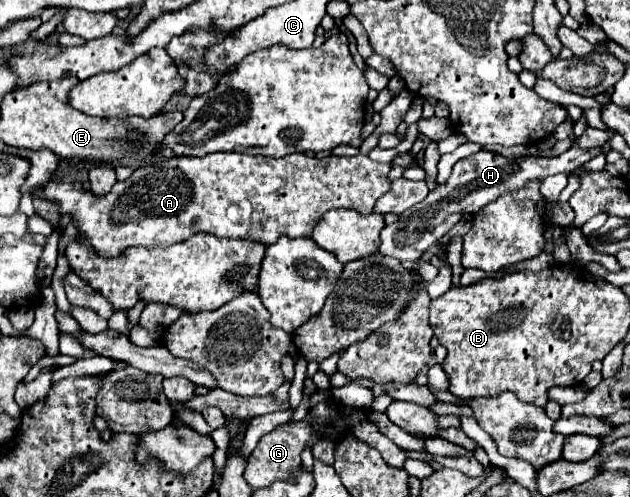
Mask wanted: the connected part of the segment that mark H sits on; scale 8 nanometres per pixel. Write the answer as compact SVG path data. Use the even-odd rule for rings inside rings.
M602 146L596 148L570 148L564 154L556 158L546 158L546 156L518 156L518 158L506 158L502 154L490 152L490 150L480 150L468 158L462 158L454 164L454 170L450 174L450 180L446 184L438 184L422 202L416 206L408 208L406 212L400 214L400 220L394 224L388 224L382 234L380 234L380 252L384 256L398 258L400 262L410 262L414 264L428 246L438 242L444 234L450 232L450 228L462 220L462 214L476 214L482 210L488 202L494 202L506 192L514 192L524 188L528 180L544 180L552 174L558 172L572 172L574 168L586 164L594 156L604 154Z

